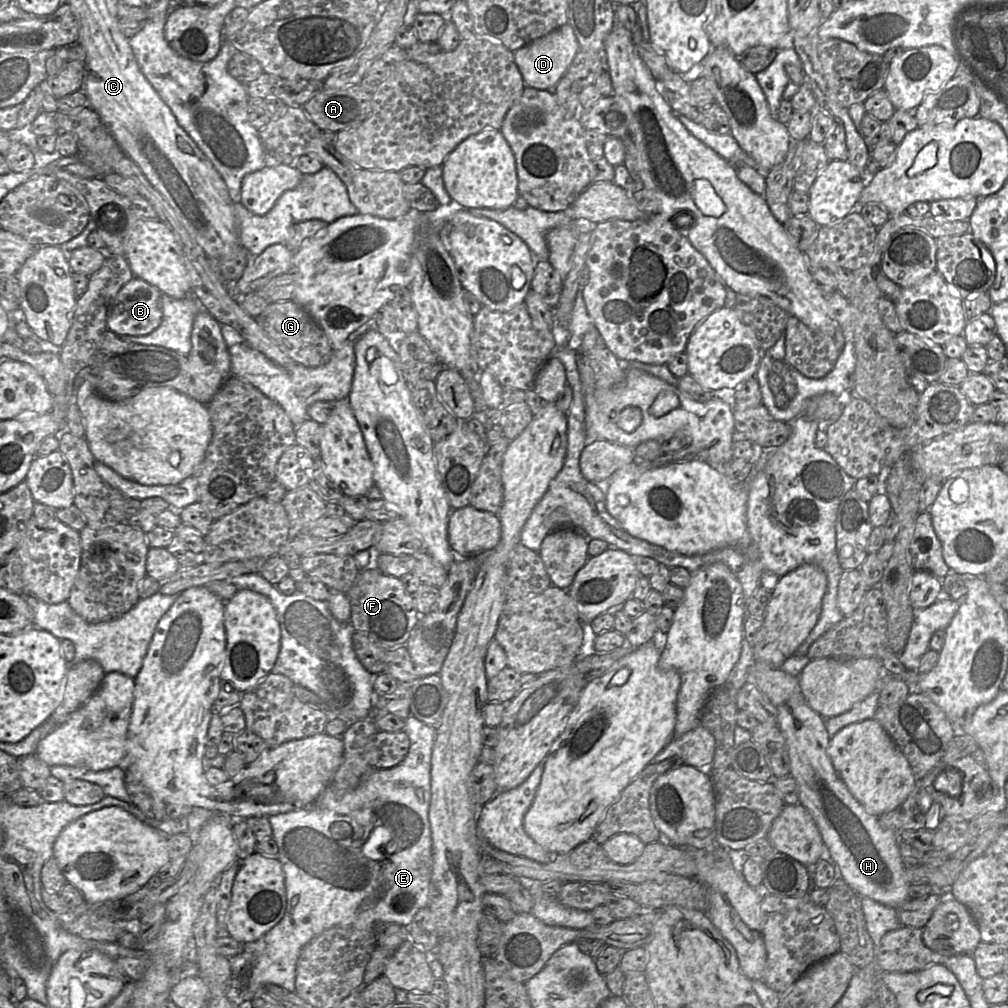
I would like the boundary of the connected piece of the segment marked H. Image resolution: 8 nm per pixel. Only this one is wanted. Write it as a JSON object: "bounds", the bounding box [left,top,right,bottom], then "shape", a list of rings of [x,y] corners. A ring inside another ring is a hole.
{"bounds":[777,692,909,908],"shape":[[[800,692],[777,708],[777,724],[784,736],[790,758],[790,775],[798,786],[799,803],[815,821],[825,845],[829,859],[838,868],[844,881],[859,895],[869,897],[889,907],[898,908],[909,899],[907,866],[898,847],[898,833],[883,827],[879,816],[869,814],[863,805],[850,793],[838,776],[828,756],[830,736],[822,716],[812,710]]]}

